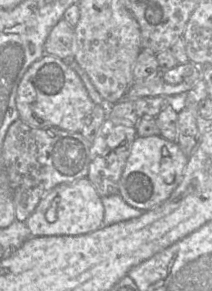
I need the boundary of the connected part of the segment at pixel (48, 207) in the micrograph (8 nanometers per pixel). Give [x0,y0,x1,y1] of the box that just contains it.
[25,178,104,237]

